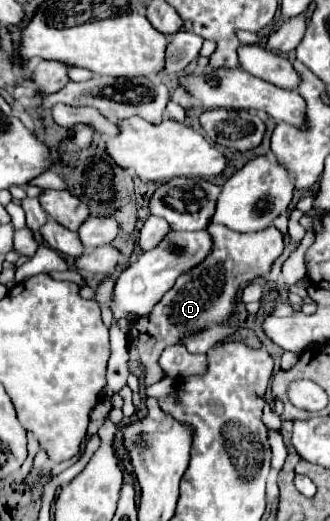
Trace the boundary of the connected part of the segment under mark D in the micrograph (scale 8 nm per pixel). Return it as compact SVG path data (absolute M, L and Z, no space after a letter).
M211 223L207 227L213 247L211 253L193 269L179 275L175 285L163 299L147 313L129 325L129 357L137 357L137 375L143 383L157 383L165 377L157 359L169 345L183 345L187 335L199 333L215 323L225 323L235 313L235 299L239 291L271 271L277 257L283 253L283 235L271 225L265 231L241 235L227 227Z

